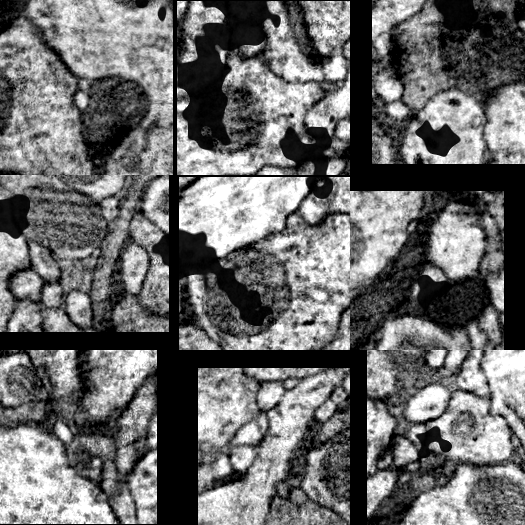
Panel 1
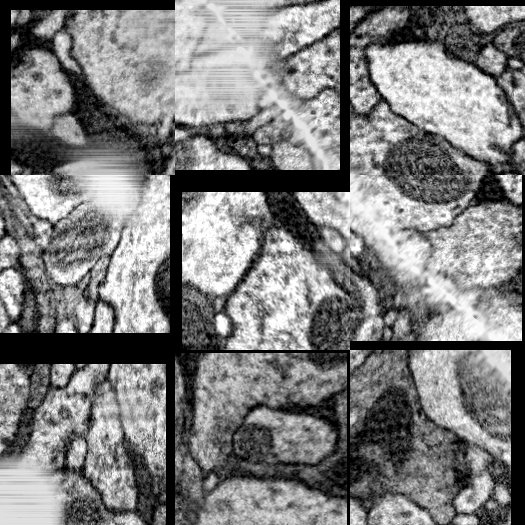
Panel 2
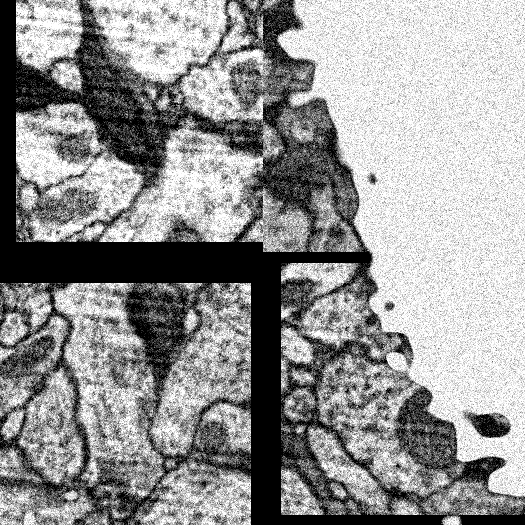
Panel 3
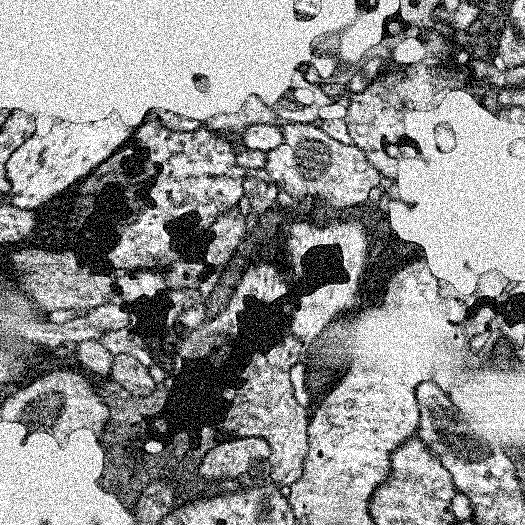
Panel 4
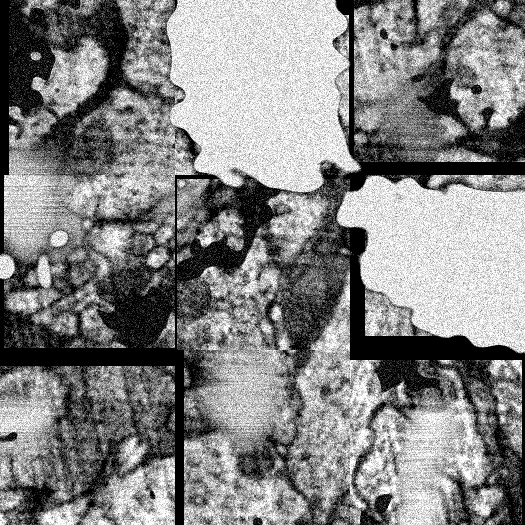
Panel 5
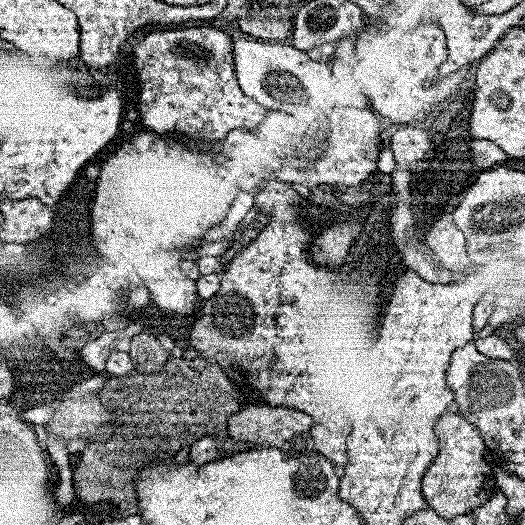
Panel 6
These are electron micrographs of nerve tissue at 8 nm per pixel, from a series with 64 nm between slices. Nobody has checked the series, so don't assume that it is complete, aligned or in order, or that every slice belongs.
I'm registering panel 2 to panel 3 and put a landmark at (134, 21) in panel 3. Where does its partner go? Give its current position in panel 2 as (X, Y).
(127, 65)

